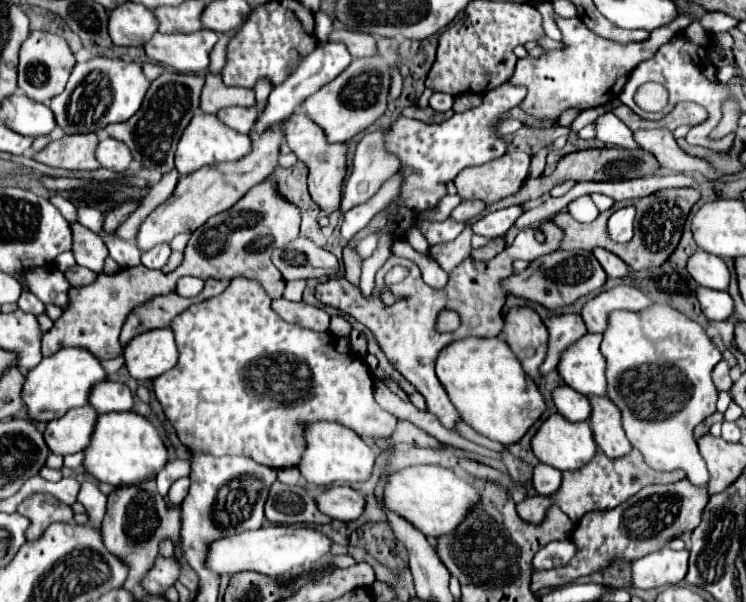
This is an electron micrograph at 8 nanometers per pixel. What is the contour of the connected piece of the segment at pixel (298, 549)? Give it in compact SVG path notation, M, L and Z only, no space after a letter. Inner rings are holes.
M262 526L260 530L246 530L234 536L218 538L208 544L206 568L218 576L234 576L238 572L260 572L264 576L276 578L290 568L306 568L314 562L320 562L330 552L330 540L312 528L296 526Z

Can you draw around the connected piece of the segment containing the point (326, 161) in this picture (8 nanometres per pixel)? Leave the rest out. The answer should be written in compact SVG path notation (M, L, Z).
M294 112L286 126L286 142L292 148L292 152L308 166L310 174L308 174L308 188L310 188L310 196L312 200L320 206L320 210L324 210L326 214L332 214L334 210L340 208L340 198L342 198L342 182L346 178L346 152L348 146L346 144L330 144L326 140L326 134L322 132L322 128L318 124L314 124L306 112Z

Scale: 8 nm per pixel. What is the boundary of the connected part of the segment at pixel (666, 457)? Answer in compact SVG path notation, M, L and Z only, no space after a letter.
M652 304L640 312L616 310L610 312L608 324L602 340L602 356L606 358L606 380L608 390L606 396L620 408L626 436L634 448L638 448L644 456L644 462L652 470L670 472L670 470L686 470L688 480L698 486L708 486L708 470L698 452L692 430L704 418L716 412L718 390L710 378L714 366L722 360L720 350L706 336L702 326L682 312L670 308L668 304Z

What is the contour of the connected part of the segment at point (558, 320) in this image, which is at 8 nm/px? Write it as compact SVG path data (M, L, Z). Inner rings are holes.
M560 314L550 316L546 322L548 328L548 352L540 366L540 374L546 376L550 370L558 366L560 354L564 348L568 348L572 342L576 342L580 336L586 334L586 326L580 318L580 314Z

